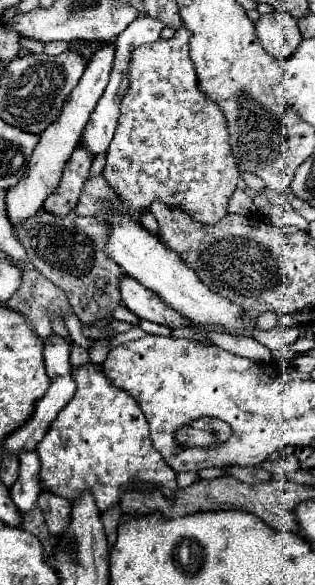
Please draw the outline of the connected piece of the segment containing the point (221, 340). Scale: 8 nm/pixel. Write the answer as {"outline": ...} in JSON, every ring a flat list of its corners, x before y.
{"outline":[[202,332,204,336,208,336,216,346,222,346,224,350,232,352,232,354,238,354,238,356,246,356,254,362,270,362,274,358,274,354,262,346,260,342,256,342,254,338,248,338,248,336,230,336,230,334,208,334,208,332]]}

